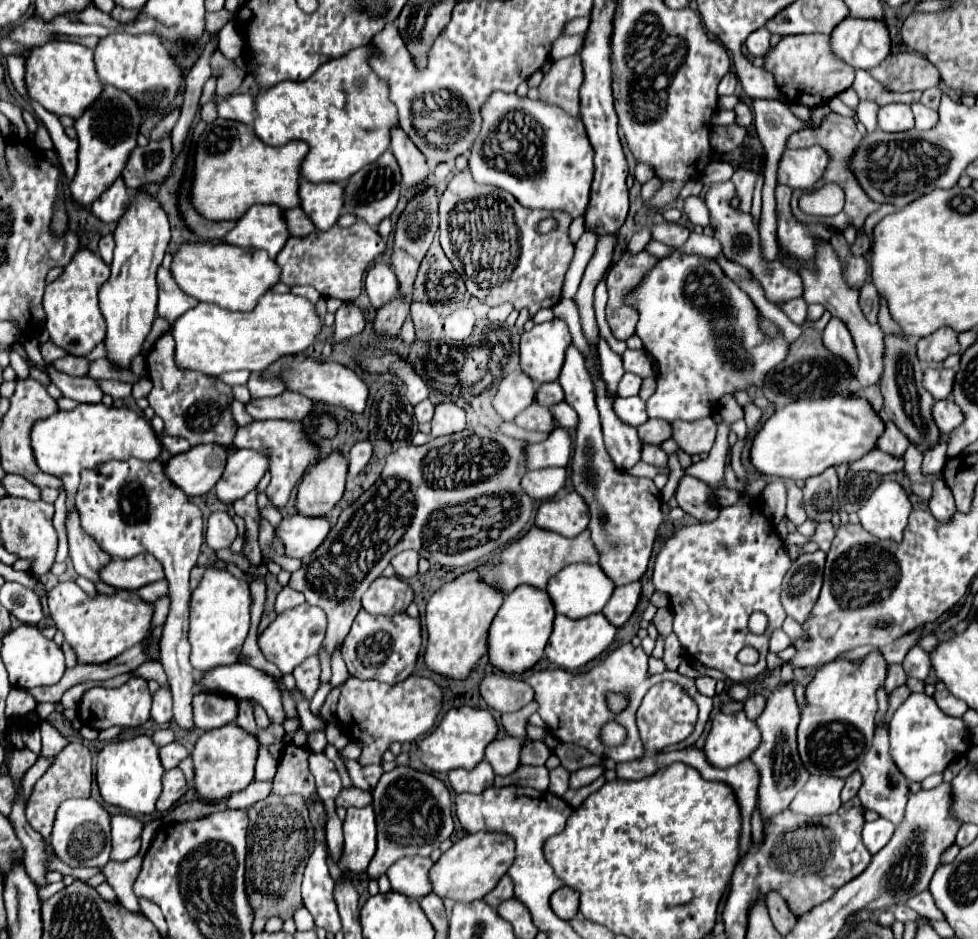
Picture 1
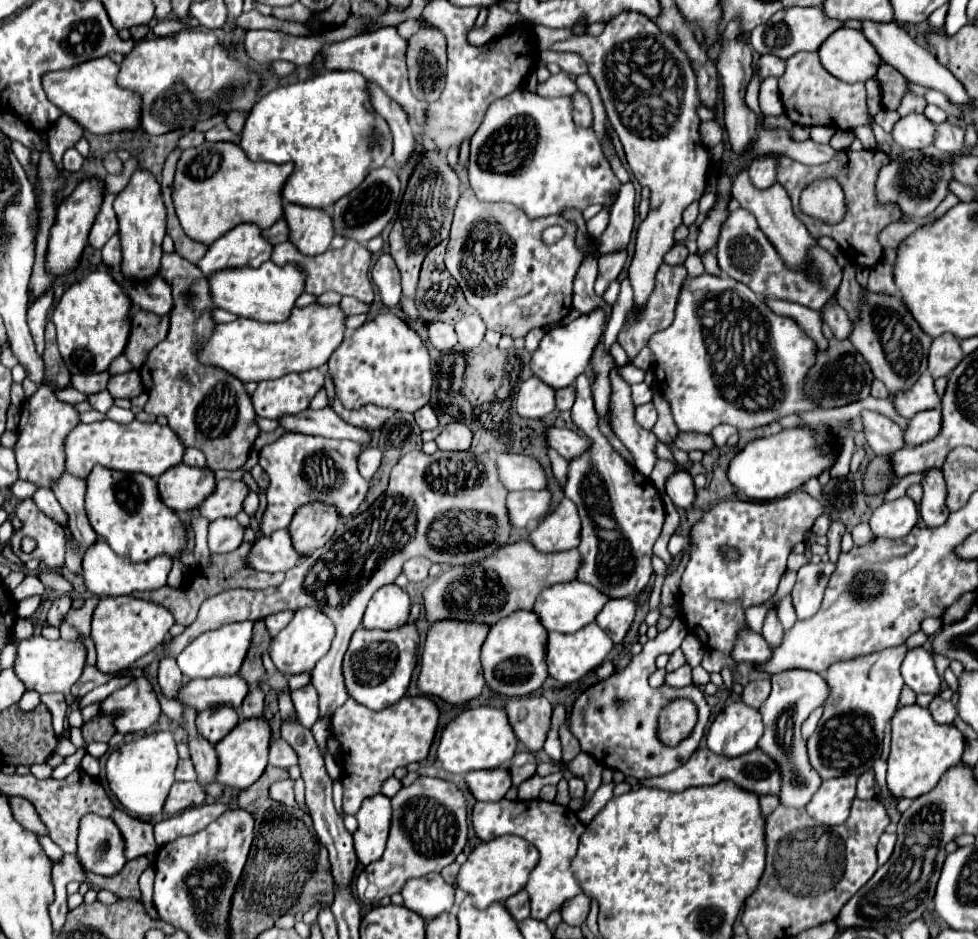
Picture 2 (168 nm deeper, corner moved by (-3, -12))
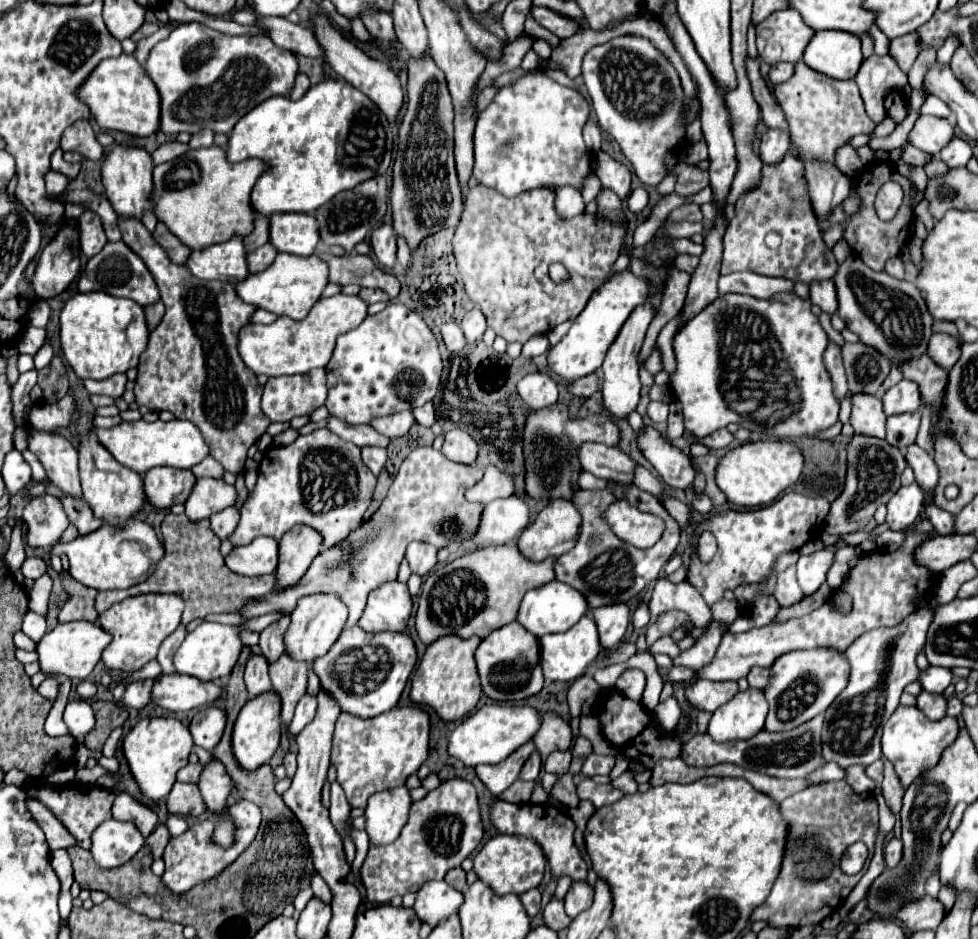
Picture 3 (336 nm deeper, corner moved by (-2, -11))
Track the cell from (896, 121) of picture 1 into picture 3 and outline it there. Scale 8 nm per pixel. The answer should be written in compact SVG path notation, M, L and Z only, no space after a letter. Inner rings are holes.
M921 115L911 129L909 143L931 155L937 155L953 137L955 137L955 125L951 125L947 119Z

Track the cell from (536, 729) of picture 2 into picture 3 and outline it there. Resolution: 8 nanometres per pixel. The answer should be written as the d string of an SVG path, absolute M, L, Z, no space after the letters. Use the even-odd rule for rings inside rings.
M543 713L541 729L533 737L533 741L537 745L537 751L545 759L553 751L567 751L573 745L573 733L571 733L569 723L565 723L561 717Z

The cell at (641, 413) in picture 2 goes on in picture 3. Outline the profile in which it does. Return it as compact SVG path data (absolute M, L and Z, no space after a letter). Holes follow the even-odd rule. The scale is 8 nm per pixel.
M651 401L647 413L649 413L653 423L665 423L667 415L669 415L669 405L667 403L655 403L655 401Z

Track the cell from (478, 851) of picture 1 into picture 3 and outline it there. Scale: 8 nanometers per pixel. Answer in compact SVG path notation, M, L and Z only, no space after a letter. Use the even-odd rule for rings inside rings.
M495 835L483 845L483 849L479 851L473 863L475 863L473 871L479 875L481 881L493 887L497 895L507 895L507 893L521 895L529 889L539 887L547 867L543 849L533 839L523 835Z

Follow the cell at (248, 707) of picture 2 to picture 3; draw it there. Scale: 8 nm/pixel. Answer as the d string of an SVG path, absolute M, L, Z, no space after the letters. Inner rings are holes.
M255 653L249 655L247 665L245 665L245 685L247 685L247 691L249 691L249 699L271 689L267 667L269 665L267 665L263 655L255 655Z

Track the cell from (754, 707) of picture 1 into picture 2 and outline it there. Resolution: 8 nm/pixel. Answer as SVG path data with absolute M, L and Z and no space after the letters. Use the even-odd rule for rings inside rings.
M758 680L758 682L750 682L744 686L742 692L742 702L750 704L752 708L760 708L764 704L764 700L770 694L770 680Z

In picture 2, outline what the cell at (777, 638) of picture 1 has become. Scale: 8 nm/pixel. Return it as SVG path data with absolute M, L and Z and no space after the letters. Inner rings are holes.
M768 612L768 614L766 614L764 628L762 628L762 636L766 638L766 642L768 642L770 648L776 648L776 644L780 644L780 640L784 638L784 632L782 632L780 620L776 618L774 612Z

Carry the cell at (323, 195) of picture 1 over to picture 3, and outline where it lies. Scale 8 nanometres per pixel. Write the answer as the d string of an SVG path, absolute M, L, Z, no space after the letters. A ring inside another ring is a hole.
M273 215L269 219L269 241L277 253L307 257L319 243L319 227L313 215Z

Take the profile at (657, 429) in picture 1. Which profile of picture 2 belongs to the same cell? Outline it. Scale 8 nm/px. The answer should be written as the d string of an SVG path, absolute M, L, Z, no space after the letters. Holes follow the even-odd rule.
M678 432L678 436L674 438L674 446L684 450L684 452L690 452L690 450L702 450L702 452L708 452L712 450L712 438L706 436L706 434L696 434L696 432Z

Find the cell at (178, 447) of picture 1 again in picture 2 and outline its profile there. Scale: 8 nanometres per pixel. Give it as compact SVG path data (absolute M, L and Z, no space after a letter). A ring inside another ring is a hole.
M186 448L182 462L188 464L188 466L198 466L198 468L204 468L204 466L206 466L204 454L202 454L200 450L196 450L196 448Z

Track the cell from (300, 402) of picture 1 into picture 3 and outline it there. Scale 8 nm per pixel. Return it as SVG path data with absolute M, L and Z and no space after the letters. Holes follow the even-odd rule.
M329 417L327 429L333 431L333 433L337 433L341 439L351 441L351 443L355 443L359 447L365 447L365 445L387 447L389 445L389 437L377 433L371 425L349 425L349 423L343 423L337 417Z

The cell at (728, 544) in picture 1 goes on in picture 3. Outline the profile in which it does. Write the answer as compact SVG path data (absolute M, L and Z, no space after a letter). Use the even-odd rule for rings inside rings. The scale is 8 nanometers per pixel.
M789 491L773 505L761 509L725 511L713 515L693 533L693 541L699 541L699 535L705 529L709 529L717 539L717 553L707 565L703 565L695 551L687 581L701 591L707 605L719 601L725 589L735 589L741 583L761 583L767 575L771 575L771 569L779 553L797 551L815 535L815 531L819 531L819 527L827 517L827 511L829 511L827 499L813 499Z

